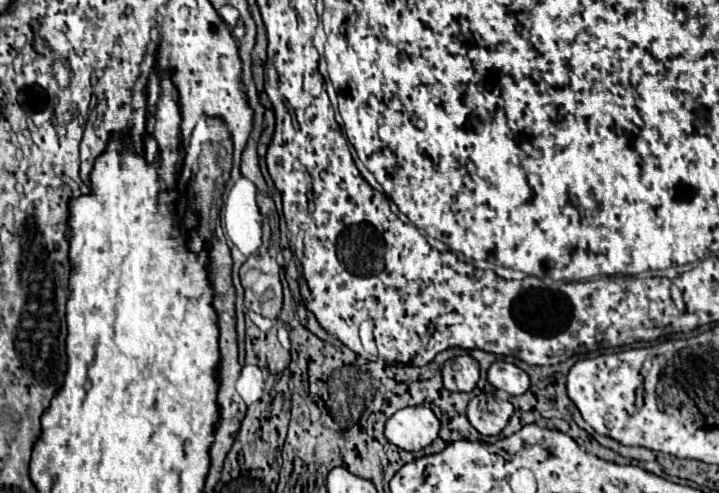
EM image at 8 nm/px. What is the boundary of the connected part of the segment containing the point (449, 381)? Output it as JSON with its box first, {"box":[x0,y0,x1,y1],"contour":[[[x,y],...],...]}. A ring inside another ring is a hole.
{"box":[442,354,480,392],"contour":[[[470,354],[456,356],[448,362],[444,362],[444,368],[442,368],[444,386],[452,392],[470,392],[476,388],[478,370],[480,370],[480,366]]]}

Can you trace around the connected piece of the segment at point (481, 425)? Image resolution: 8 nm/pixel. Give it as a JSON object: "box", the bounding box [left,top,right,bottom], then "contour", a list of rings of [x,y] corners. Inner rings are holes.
{"box":[468,392,512,436],"contour":[[[480,392],[468,402],[468,420],[484,436],[498,436],[508,424],[512,412],[512,404],[494,392]]]}

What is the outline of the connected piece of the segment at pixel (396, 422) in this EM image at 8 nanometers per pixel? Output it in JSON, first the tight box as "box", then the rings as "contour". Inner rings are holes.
{"box":[386,406,440,452],"contour":[[[428,406],[400,408],[386,422],[386,438],[402,450],[416,452],[438,438],[440,422]]]}

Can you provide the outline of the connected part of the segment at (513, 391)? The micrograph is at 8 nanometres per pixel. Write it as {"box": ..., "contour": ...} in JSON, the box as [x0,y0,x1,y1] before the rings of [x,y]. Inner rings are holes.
{"box":[488,360,530,396],"contour":[[[504,360],[492,362],[492,366],[488,368],[488,382],[510,396],[524,394],[530,386],[528,374],[522,368],[514,366],[512,362],[504,362]]]}

